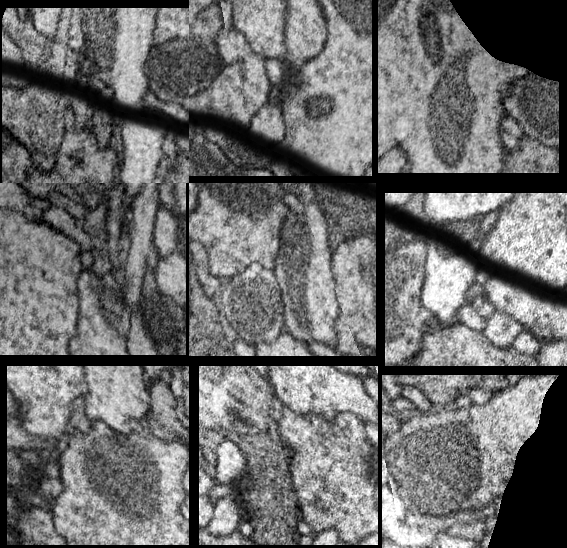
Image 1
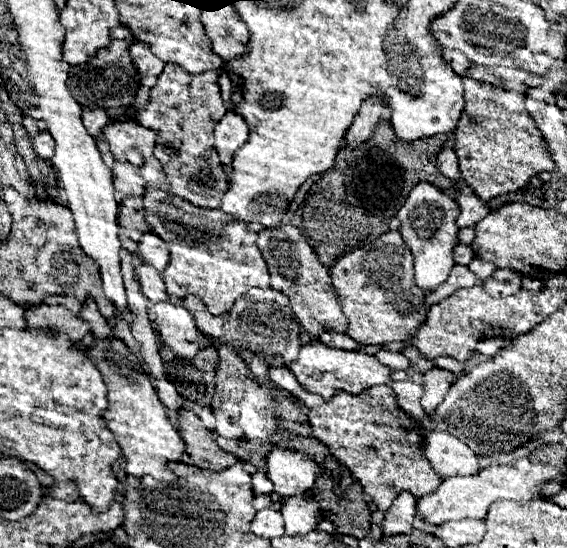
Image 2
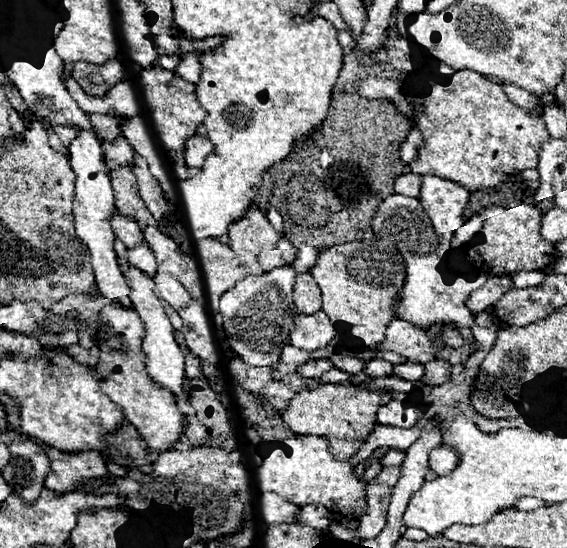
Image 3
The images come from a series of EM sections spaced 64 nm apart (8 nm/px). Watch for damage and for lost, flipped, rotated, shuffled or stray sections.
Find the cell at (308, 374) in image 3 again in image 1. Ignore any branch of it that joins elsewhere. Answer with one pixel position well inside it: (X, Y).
(302, 379)

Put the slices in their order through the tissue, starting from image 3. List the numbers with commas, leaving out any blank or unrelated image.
3, 2, 1

